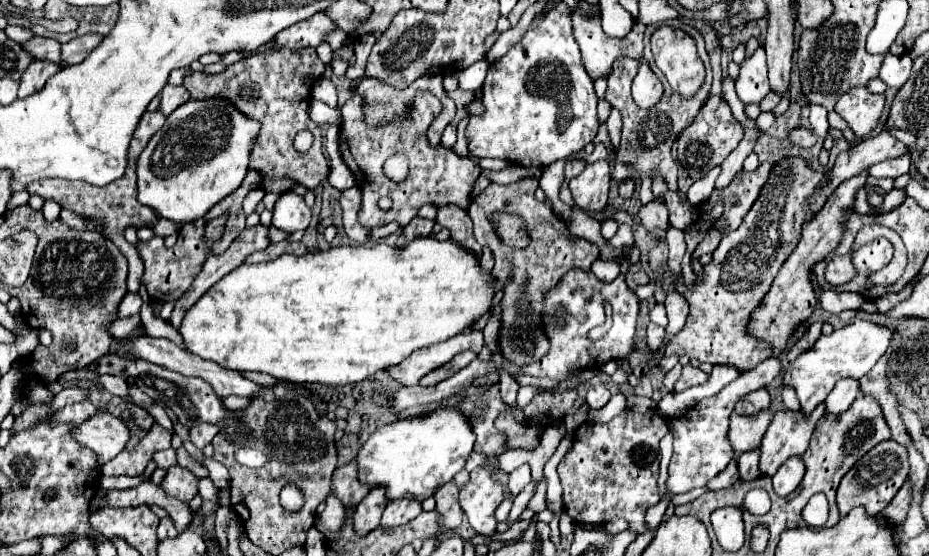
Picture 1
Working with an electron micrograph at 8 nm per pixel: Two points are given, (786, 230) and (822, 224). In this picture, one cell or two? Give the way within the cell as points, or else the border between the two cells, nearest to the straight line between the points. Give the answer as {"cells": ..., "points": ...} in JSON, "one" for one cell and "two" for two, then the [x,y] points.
{"cells":"two","points":[[788,258],[801,240],[804,224],[812,220],[823,208],[827,197]]}

